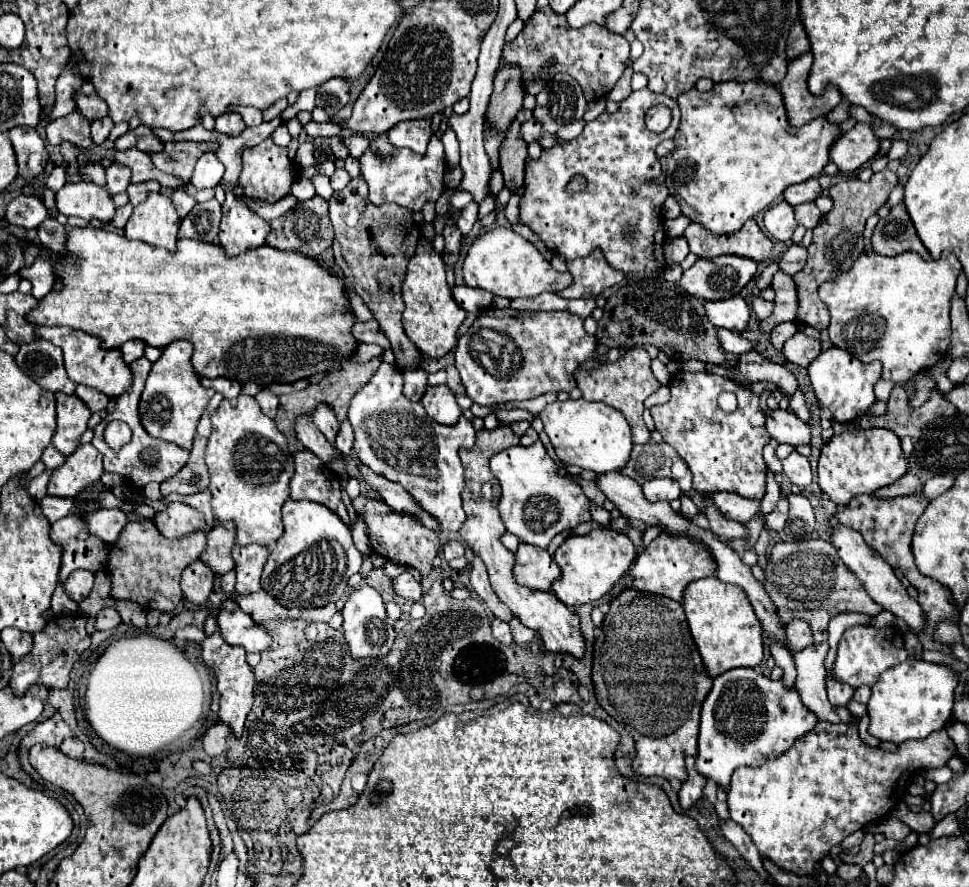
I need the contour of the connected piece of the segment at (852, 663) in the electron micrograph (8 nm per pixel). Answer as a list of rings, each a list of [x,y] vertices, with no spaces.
[[[853,625],[847,627],[841,641],[837,643],[837,659],[835,659],[835,677],[851,687],[873,685],[879,675],[903,661],[907,661],[907,649],[903,645],[903,633],[897,627],[881,627],[875,629],[871,625]]]

